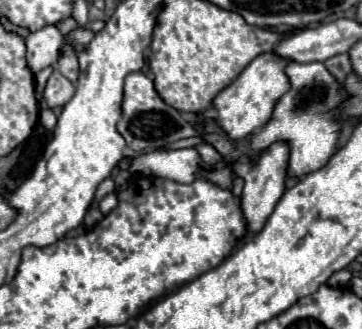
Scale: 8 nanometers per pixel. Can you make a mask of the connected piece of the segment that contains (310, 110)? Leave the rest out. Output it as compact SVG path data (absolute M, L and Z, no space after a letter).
M289 63L285 71L291 81L291 89L279 99L271 121L251 137L251 149L257 155L275 141L287 141L291 149L289 175L305 175L321 169L337 151L337 139L343 123L335 119L335 111L345 95L343 87L337 79L333 79L323 63Z

